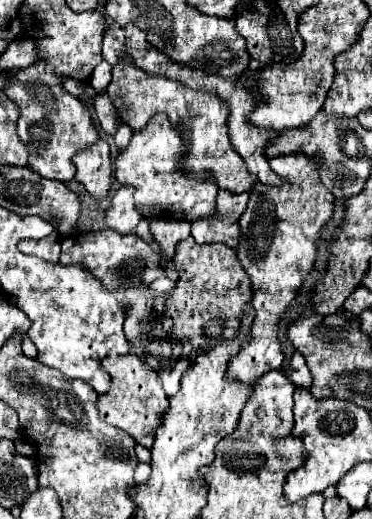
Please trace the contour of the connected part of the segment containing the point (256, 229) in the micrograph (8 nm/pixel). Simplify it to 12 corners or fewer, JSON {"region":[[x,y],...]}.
{"region":[[305,155],[251,187],[235,247],[251,279],[251,341],[227,377],[281,367],[277,321],[317,255],[333,195]]}

